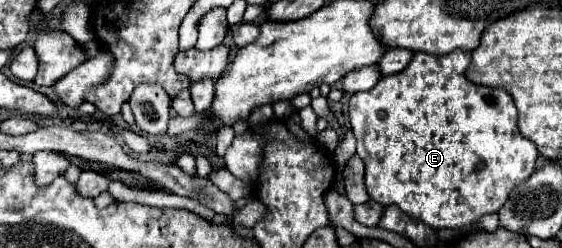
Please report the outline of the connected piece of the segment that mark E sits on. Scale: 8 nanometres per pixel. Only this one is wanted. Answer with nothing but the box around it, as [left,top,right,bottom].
[348,50,536,230]

